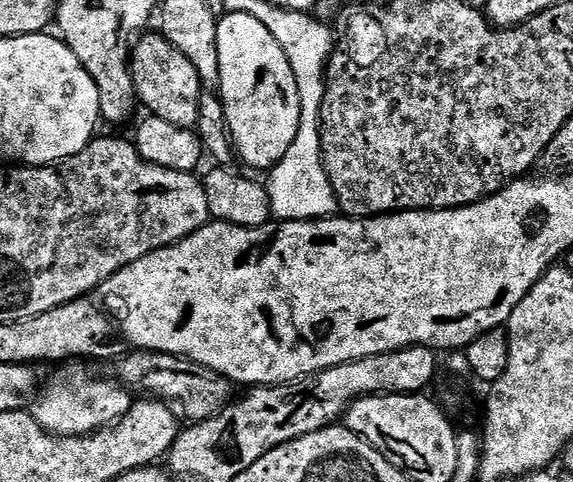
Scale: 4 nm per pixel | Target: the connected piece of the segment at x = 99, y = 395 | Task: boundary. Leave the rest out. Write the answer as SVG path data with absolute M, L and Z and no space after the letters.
M84 371L60 375L48 388L39 392L30 414L52 435L91 435L103 427L111 427L132 407L133 396L119 382L108 379L92 380Z

